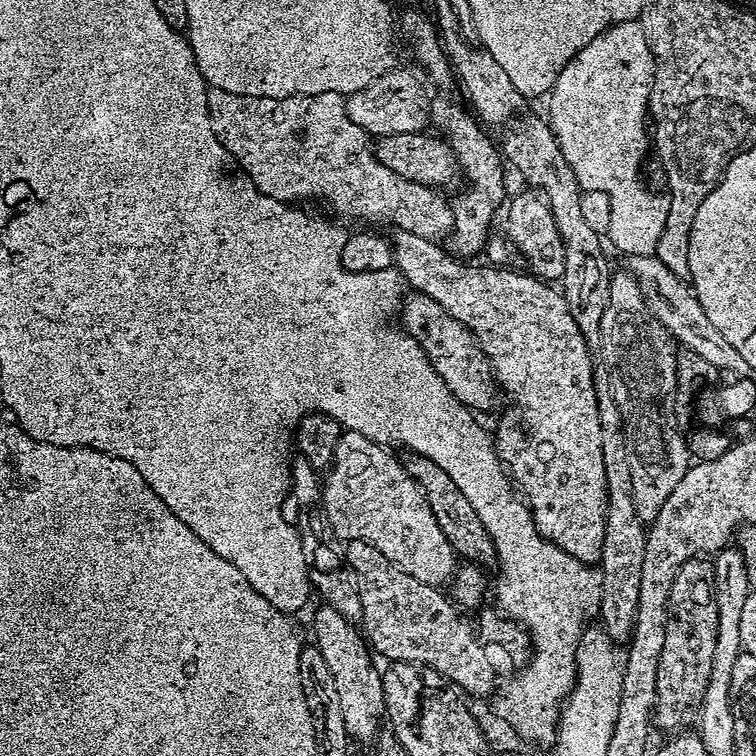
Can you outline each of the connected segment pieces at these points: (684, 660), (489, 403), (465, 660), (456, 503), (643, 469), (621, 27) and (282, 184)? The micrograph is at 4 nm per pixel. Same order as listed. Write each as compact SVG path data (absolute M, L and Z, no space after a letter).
M708 558L688 560L674 574L668 599L666 642L656 674L654 720L664 728L676 728L688 711L699 705L714 662L714 642L718 630L718 606L714 594L714 566Z
M409 291L400 301L399 323L408 336L418 342L424 357L434 366L434 370L452 391L452 399L464 404L473 413L488 412L498 400L498 385L492 375L492 367L484 356L484 351L476 343L472 332L462 322L458 322L434 298L421 292Z
M361 540L347 541L344 549L344 561L350 566L350 570L354 570L354 578L356 579L356 593L360 599L360 618L359 623L362 625L363 635L366 637L367 643L370 645L371 651L377 657L385 656L385 661L395 662L401 660L402 662L414 662L415 664L425 664L426 667L432 668L445 680L451 682L461 693L467 694L469 692L472 696L488 696L491 697L497 691L498 680L496 684L496 676L499 678L507 678L517 670L524 667L530 655L530 641L528 639L527 630L522 625L517 624L515 620L501 614L499 611L491 610L492 612L481 611L479 613L480 621L475 624L471 620L471 615L465 614L447 595L440 593L441 589L434 584L423 584L418 582L416 578L410 578L410 574L406 574L402 570L398 570L398 566L394 566L384 557L379 550L374 550L374 546L370 546Z
M409 455L407 459L403 461L404 469L408 471L412 481L419 486L420 493L430 506L430 514L434 514L434 519L438 522L438 530L442 530L442 534L446 534L446 542L450 542L457 557L461 561L471 562L477 566L495 565L494 542L490 538L490 534L486 534L486 526L482 526L482 518L478 518L478 514L474 514L474 506L470 506L470 502L466 502L462 490L458 490L458 486L454 486L454 482L450 482L450 478L446 478L446 474L442 470L438 470L438 466L434 466L434 462L413 455Z
M627 270L620 272L613 271L608 282L608 297L606 298L606 308L602 310L602 326L600 327L600 347L598 356L602 359L603 367L608 370L610 378L610 390L614 394L614 402L618 406L618 410L622 414L622 426L624 427L624 437L626 438L626 454L630 462L630 486L634 494L634 510L638 514L638 518L642 522L650 522L658 514L658 510L662 510L662 506L666 502L666 498L670 498L670 493L674 491L674 486L678 486L678 482L682 482L682 474L686 474L686 470L690 466L690 453L688 451L688 442L685 433L680 433L680 428L676 425L676 416L678 417L678 409L676 406L676 354L678 346L673 340L670 333L666 330L666 326L662 326L662 322L658 322L658 318L654 318L654 314L646 306L646 302L642 298L642 292L638 290L638 284L634 282L634 278Z
M639 19L627 20L626 22L610 25L605 32L598 34L586 46L582 46L582 50L578 50L578 54L574 58L570 58L570 62L566 62L562 74L558 74L552 91L546 97L546 103L548 103L546 119L556 136L558 146L562 150L562 158L566 158L566 162L570 162L570 170L574 174L574 178L578 178L581 189L585 193L604 192L605 198L608 199L608 236L606 232L606 240L611 247L613 244L618 251L624 252L625 257L651 256L655 253L658 238L662 238L662 230L666 224L666 214L668 213L667 199L663 195L661 197L655 196L650 189L644 188L643 182L640 181L640 172L642 173L642 169L645 167L645 156L647 154L647 126L645 120L647 118L647 99L653 78L654 58L650 54L650 46L646 42L644 27L640 24Z
M209 88L208 117L218 142L222 142L225 150L262 194L291 205L300 202L296 200L321 200L340 216L353 216L356 220L369 220L372 224L389 224L392 230L401 228L410 234L418 234L418 238L443 241L452 230L449 201L444 201L435 188L398 178L394 170L386 170L386 166L378 162L368 133L362 130L362 126L350 122L344 101L345 97L337 92L290 98L254 98Z

